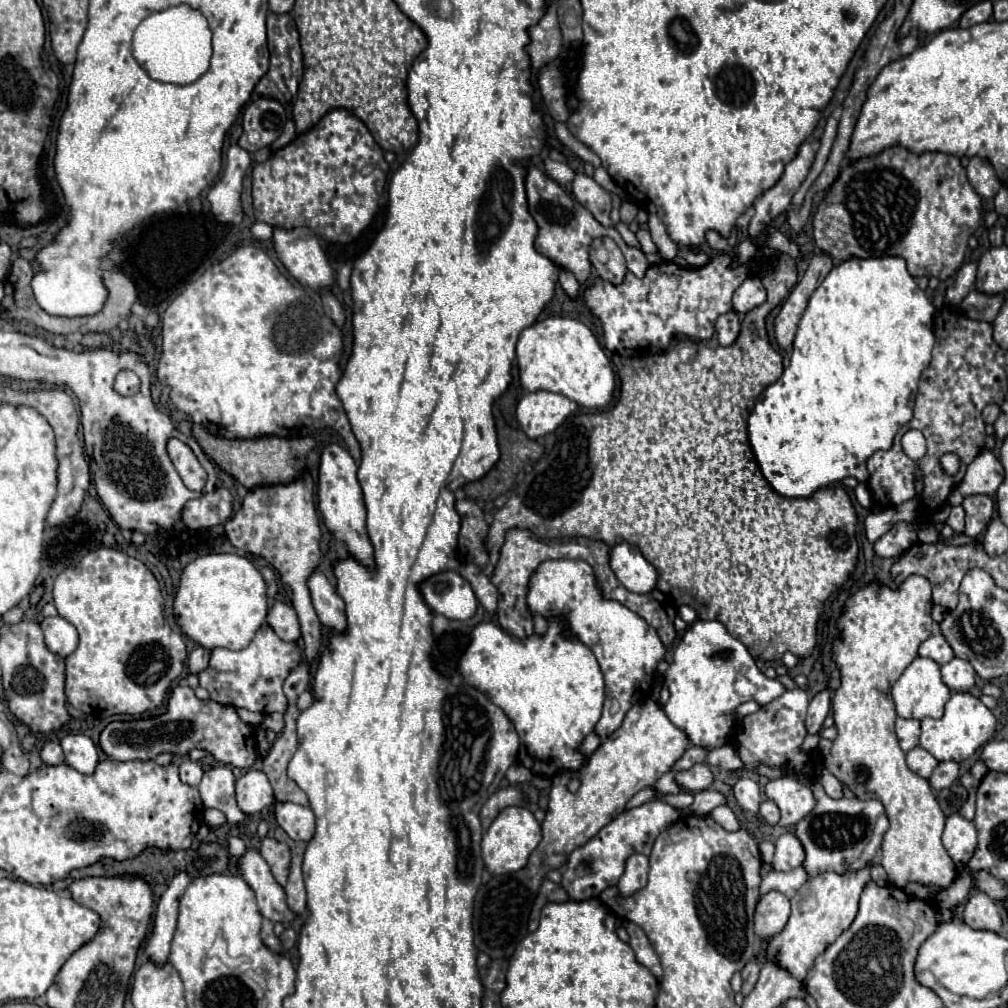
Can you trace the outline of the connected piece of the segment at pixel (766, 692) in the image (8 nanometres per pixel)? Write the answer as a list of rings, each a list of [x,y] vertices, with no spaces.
[[[695,620],[687,628],[681,644],[675,648],[665,680],[671,696],[663,708],[669,720],[677,728],[685,730],[691,744],[705,746],[709,750],[727,744],[729,730],[735,726],[735,718],[731,714],[741,702],[755,700],[765,706],[785,692],[785,686],[779,680],[769,680],[757,668],[747,648],[717,620]]]

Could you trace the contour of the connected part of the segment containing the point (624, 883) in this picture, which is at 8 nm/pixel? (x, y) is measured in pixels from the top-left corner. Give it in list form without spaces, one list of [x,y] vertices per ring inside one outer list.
[[[639,852],[631,854],[627,858],[625,872],[617,882],[621,896],[631,896],[633,892],[637,892],[637,888],[643,888],[645,880],[647,880],[647,872],[649,872],[649,858]]]

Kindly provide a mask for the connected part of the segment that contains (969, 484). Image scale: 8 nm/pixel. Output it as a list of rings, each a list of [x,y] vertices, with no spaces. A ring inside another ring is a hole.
[[[984,448],[981,450],[981,456],[977,456],[977,460],[969,464],[965,478],[959,484],[959,492],[963,496],[975,496],[975,494],[995,496],[1003,480],[1005,480],[1003,464],[993,451]]]

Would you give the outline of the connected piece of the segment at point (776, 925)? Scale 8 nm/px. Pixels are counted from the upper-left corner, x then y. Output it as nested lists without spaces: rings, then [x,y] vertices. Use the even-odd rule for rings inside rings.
[[[767,892],[755,910],[755,934],[763,940],[771,940],[773,934],[779,934],[791,914],[789,898],[781,892]]]

